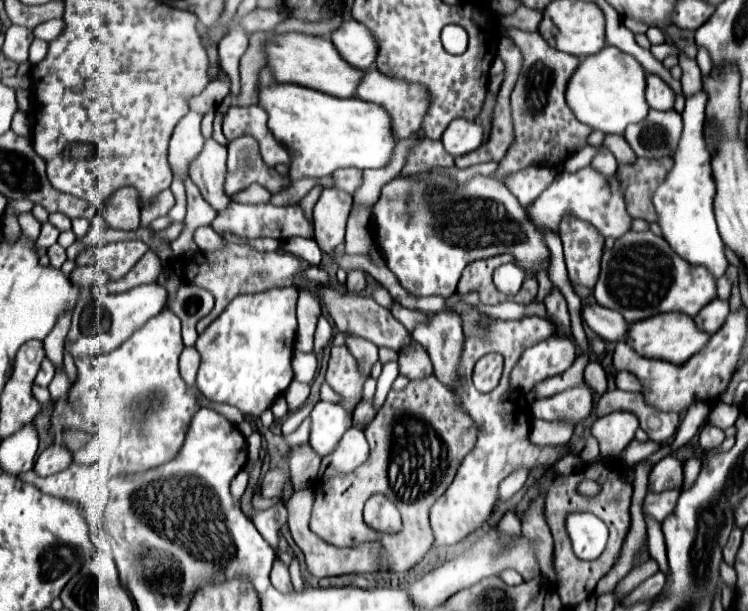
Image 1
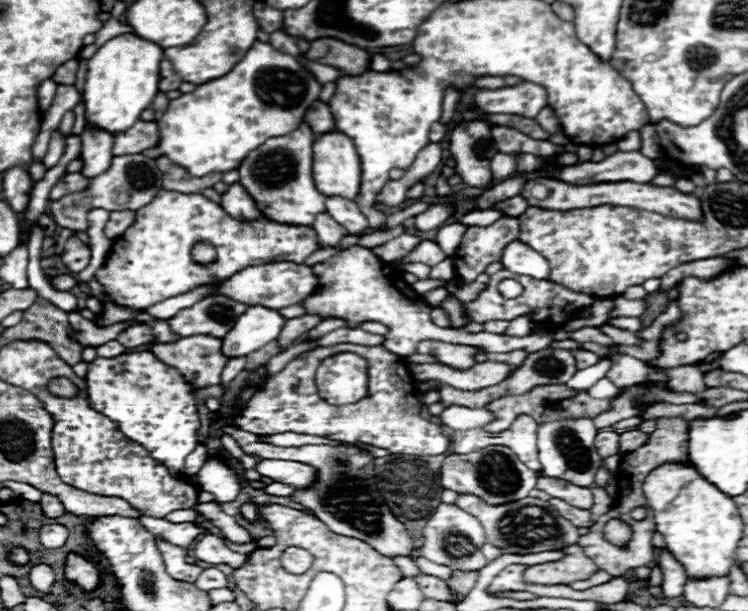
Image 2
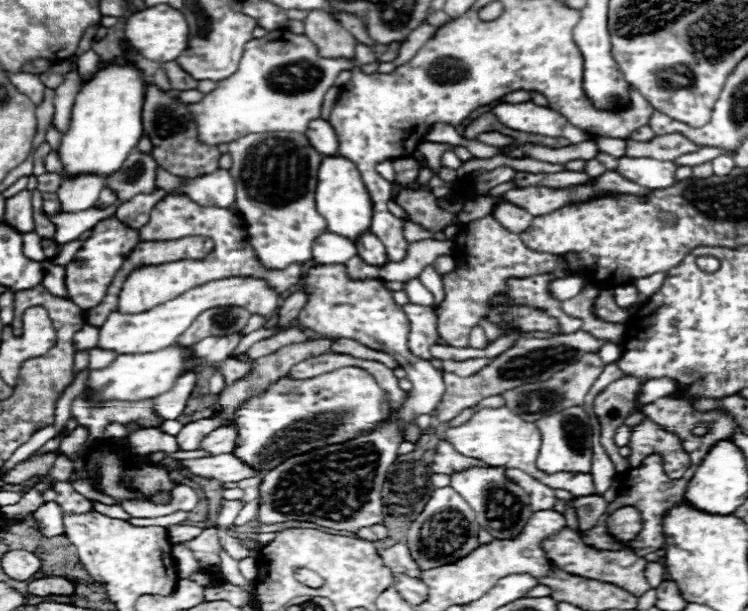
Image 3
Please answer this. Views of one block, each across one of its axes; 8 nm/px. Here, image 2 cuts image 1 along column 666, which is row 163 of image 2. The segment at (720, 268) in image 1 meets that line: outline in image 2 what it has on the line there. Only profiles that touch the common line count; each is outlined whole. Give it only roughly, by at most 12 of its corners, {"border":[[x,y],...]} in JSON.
{"border":[[256,42],[228,76],[170,100],[166,156],[238,170],[296,130],[322,84]]}

